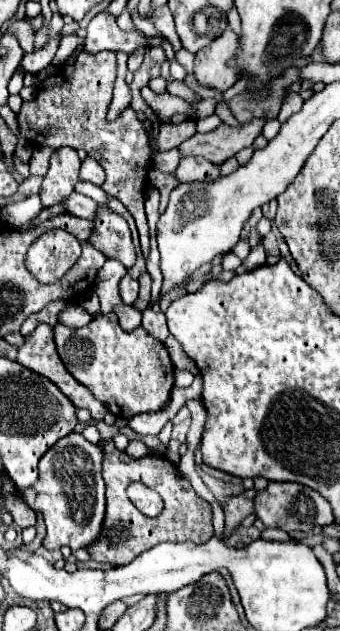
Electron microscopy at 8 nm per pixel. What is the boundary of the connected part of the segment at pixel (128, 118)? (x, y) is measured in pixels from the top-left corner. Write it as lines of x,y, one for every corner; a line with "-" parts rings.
100,51
100,53
80,53
78,61
74,63
72,75
68,75
62,83
52,89
38,91
34,101
22,105
18,115
20,119
20,135
30,145
42,147
72,147
84,149
92,159
96,159
104,171
106,181
102,189
120,199
128,213
134,217
140,245
144,257
148,257
148,223
144,213
144,189
148,185
148,169
152,167
150,157
150,139
140,123
136,113
120,113
114,121
108,121
106,113
112,103
112,87
116,81
116,55
114,51

